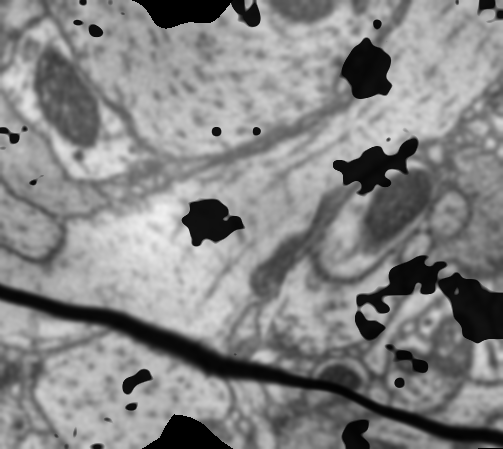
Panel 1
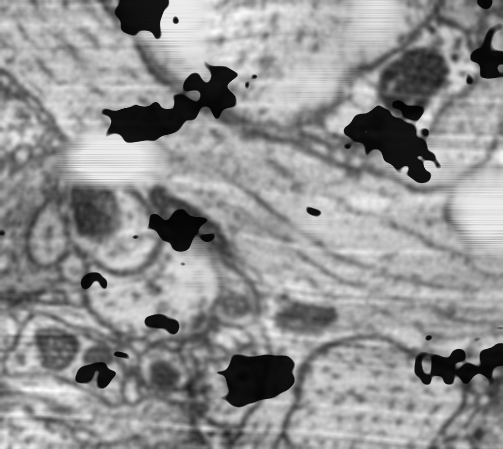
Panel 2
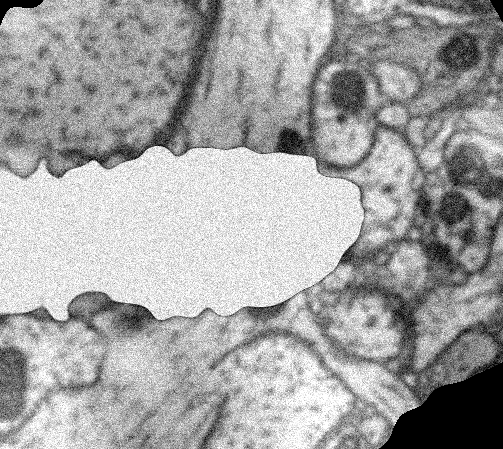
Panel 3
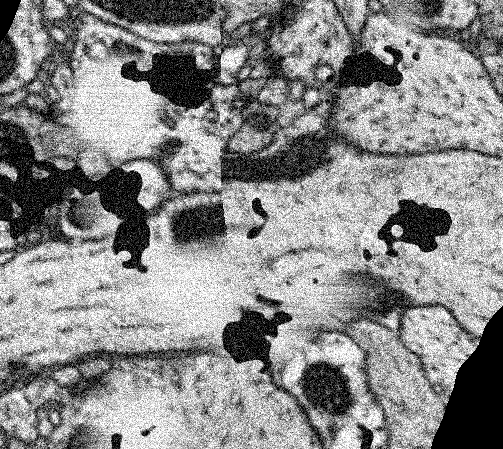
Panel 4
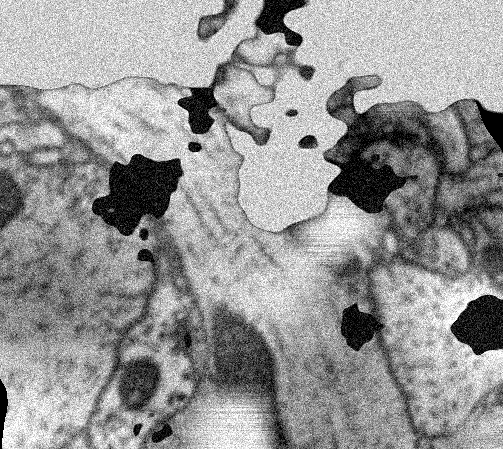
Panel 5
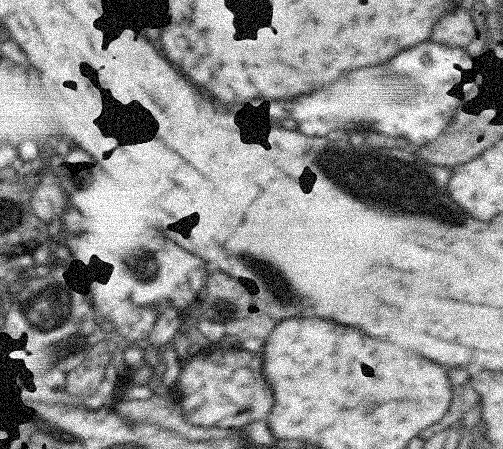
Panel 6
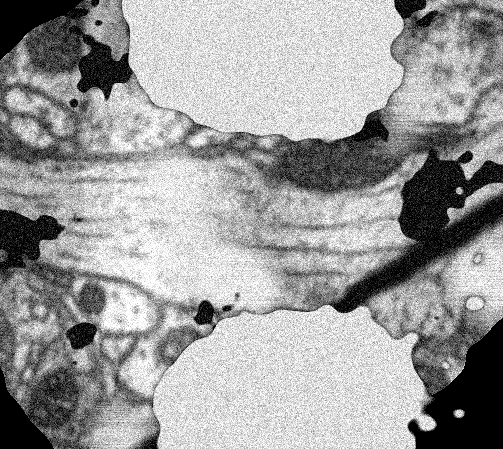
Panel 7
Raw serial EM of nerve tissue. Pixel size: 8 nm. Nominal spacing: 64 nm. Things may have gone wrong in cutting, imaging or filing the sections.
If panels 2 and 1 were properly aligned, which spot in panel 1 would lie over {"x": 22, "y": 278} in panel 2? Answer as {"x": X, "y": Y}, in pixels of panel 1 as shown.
{"x": 475, "y": 243}

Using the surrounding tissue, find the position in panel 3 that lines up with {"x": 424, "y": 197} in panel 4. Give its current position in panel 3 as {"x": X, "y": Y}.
{"x": 184, "y": 399}

